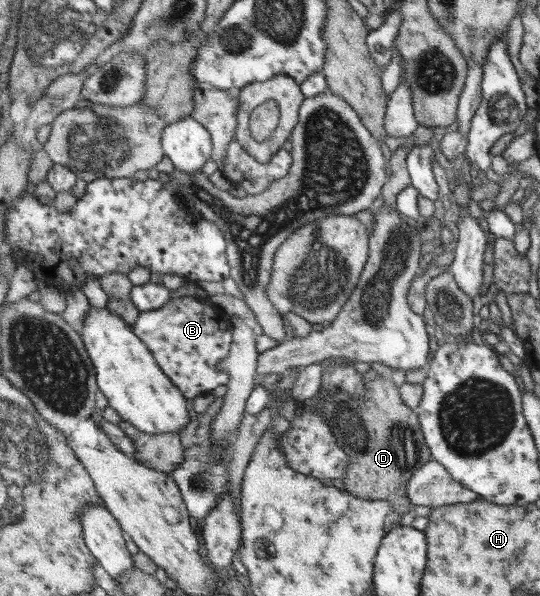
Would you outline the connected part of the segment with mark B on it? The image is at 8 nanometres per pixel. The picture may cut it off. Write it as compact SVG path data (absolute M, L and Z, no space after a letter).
M183 296L171 299L162 308L141 312L134 324L136 334L186 398L209 394L218 386L231 382L230 373L222 367L222 362L231 356L230 315L226 311L212 310L218 307Z

